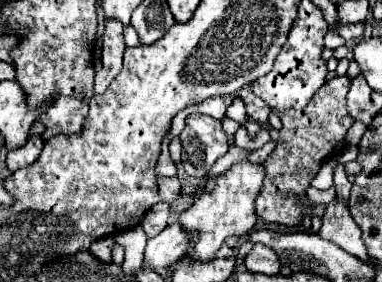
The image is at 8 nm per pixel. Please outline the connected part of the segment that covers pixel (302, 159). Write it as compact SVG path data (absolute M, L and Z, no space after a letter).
M334 76L314 94L310 100L310 106L302 110L286 110L286 114L280 112L282 130L276 150L268 156L264 162L266 178L264 188L256 198L256 210L258 216L268 224L284 224L284 226L300 226L302 216L308 212L310 216L324 216L326 206L314 206L304 208L302 198L306 196L306 190L310 188L312 178L318 174L320 166L328 160L328 156L338 156L346 148L346 132L354 124L346 110L346 94L350 88L348 76Z

